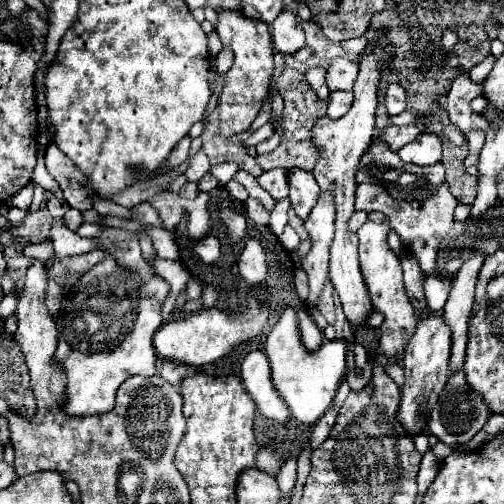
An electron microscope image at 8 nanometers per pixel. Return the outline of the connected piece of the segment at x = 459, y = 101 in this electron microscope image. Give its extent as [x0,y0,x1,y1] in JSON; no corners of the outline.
[447,74,489,134]

